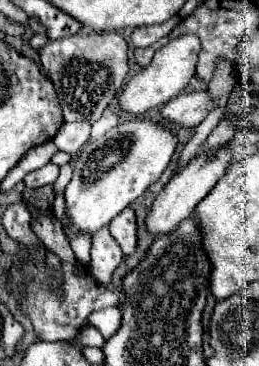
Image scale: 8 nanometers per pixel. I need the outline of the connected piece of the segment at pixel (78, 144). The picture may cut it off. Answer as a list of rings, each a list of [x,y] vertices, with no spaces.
[[[87,122],[63,124],[61,130],[59,130],[59,134],[53,138],[53,142],[63,152],[79,154],[79,150],[83,148],[83,144],[87,144],[87,140],[89,140],[89,132],[91,132],[91,126]]]

